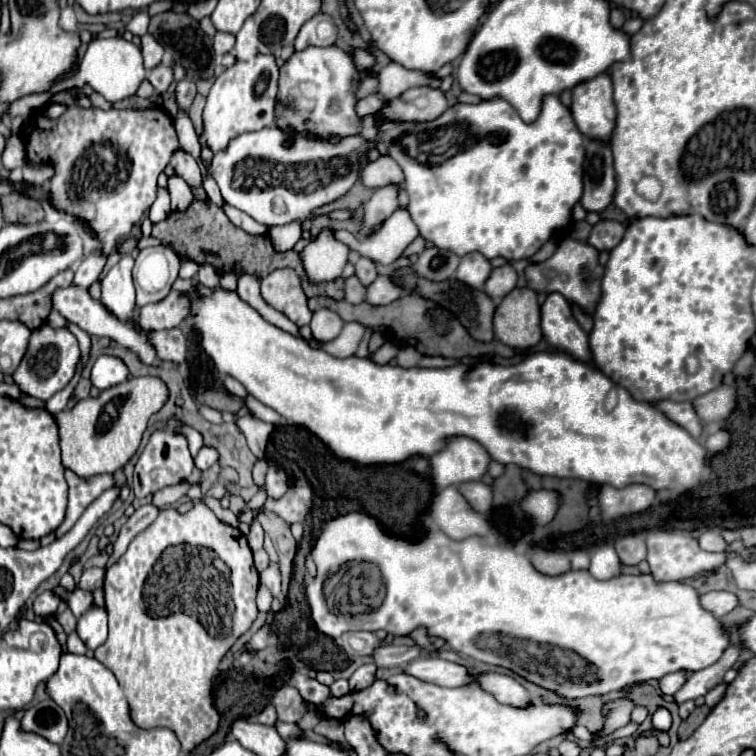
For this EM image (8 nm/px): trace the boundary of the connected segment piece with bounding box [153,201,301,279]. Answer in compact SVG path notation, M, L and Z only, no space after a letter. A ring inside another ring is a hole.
M193 201L185 211L181 213L171 213L165 221L157 223L153 227L153 237L157 237L161 243L165 241L167 247L177 251L177 255L195 261L195 263L209 263L215 267L217 273L235 273L235 265L239 263L243 273L255 275L255 277L265 277L271 271L279 267L293 267L301 273L301 261L295 251L289 253L277 253L269 241L267 235L261 237L261 247L257 243L257 237L245 233L243 229L235 227L223 209L219 209L213 203L201 203Z

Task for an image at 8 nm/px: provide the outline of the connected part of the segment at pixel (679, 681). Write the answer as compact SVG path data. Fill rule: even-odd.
M669 673L669 675L661 677L661 679L659 679L659 689L661 689L661 693L665 693L665 695L675 695L675 693L681 689L685 677L687 677L685 673Z

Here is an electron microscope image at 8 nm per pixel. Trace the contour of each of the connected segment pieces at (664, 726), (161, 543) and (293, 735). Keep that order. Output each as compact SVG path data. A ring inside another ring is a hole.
M659 709L657 713L653 713L653 727L657 731L667 731L671 727L671 715L667 709Z
M203 501L195 503L187 513L163 509L157 519L129 543L127 553L109 567L105 575L109 637L95 649L95 659L117 677L129 701L129 715L137 727L171 729L185 753L191 753L219 729L221 715L213 703L213 683L221 659L231 645L249 631L257 617L257 587L259 575L245 535L221 523ZM149 577L153 581L151 597L145 597Z
M281 721L275 725L275 729L279 731L279 735L285 739L285 741L291 741L291 739L299 739L303 735L303 729L297 725L297 723L291 723L287 727L281 727Z

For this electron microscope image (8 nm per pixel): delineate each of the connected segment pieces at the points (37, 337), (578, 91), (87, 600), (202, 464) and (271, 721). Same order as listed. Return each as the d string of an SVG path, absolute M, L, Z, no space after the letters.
M45 323L39 329L31 331L27 353L23 355L19 367L15 369L13 379L27 395L47 401L53 393L61 391L73 379L77 363L79 363L79 345L75 335L67 327L53 329Z
M607 73L579 83L573 89L571 113L585 137L609 143L615 129L615 105L611 97L611 79Z
M55 587L55 591L59 593L61 599L65 599L69 603L69 609L77 617L81 617L85 611L89 611L93 607L93 593L91 591L83 591L79 587L75 591L65 591L63 587Z
M203 447L203 449L193 457L193 461L195 461L195 467L197 467L197 469L205 471L207 467L211 467L211 465L217 461L217 453L215 453L215 449Z
M273 705L265 707L265 709L259 713L259 717L257 717L255 721L257 721L257 723L263 723L263 725L275 725L275 723L277 723L277 713L275 713L275 707L273 707Z

